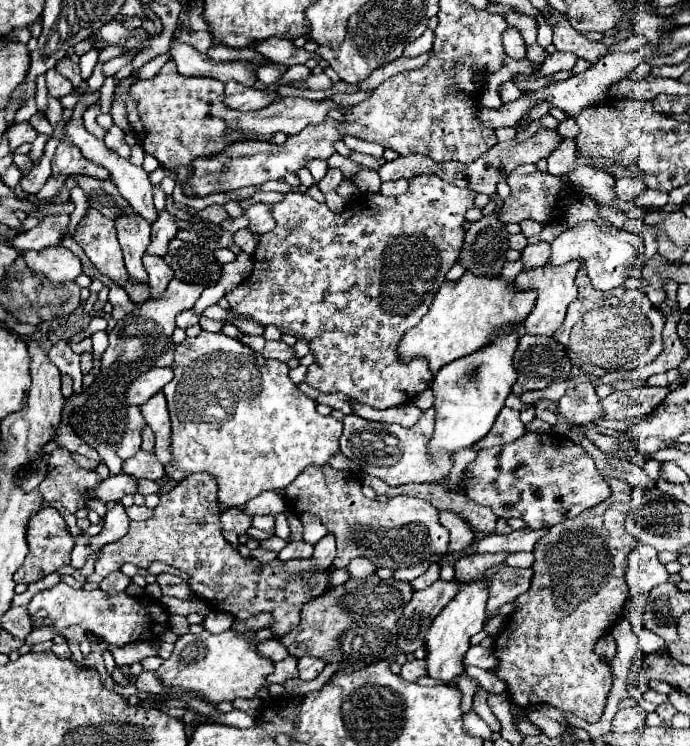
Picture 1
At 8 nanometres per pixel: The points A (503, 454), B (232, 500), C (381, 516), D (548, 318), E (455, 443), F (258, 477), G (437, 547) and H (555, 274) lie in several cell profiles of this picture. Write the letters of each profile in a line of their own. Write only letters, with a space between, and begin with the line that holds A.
A
B F
C G
D H
E

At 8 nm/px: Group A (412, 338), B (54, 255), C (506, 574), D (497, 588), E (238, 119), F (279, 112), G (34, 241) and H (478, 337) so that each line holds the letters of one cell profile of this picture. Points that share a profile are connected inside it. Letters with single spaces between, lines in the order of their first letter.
A H
B
C D
E F
G

